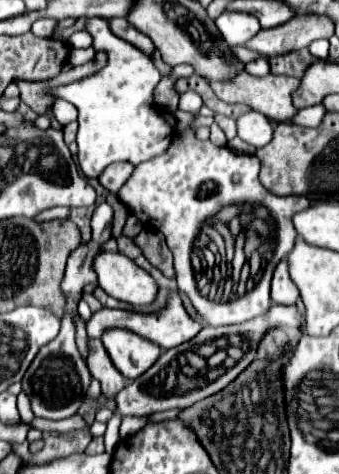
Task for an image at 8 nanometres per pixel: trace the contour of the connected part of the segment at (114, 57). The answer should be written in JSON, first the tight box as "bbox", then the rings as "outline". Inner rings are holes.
{"bbox":[47,19,175,177],"outline":[[[89,19],[87,31],[93,35],[93,47],[107,51],[107,65],[81,81],[47,89],[47,95],[61,97],[77,107],[79,169],[85,177],[99,177],[109,163],[129,161],[139,165],[163,155],[175,137],[175,129],[163,113],[157,113],[153,91],[161,81],[161,75],[151,59],[131,43],[111,35],[107,19]]]}

